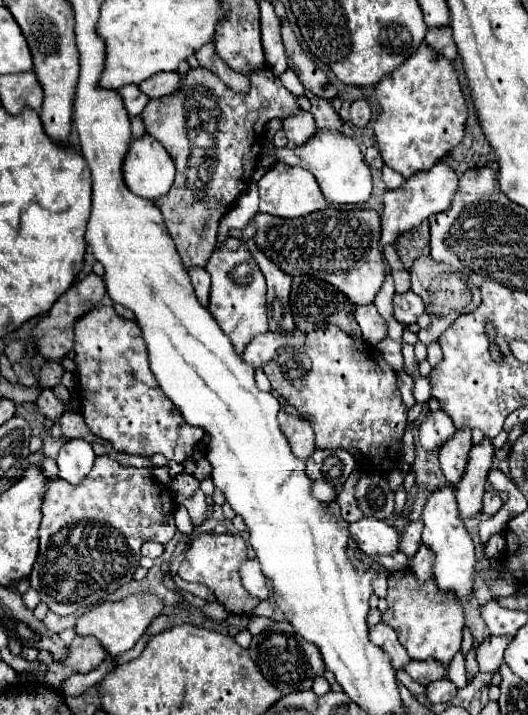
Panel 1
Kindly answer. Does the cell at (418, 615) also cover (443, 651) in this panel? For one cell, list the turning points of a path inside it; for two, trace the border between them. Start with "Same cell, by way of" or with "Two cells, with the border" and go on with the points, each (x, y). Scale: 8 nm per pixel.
Same cell, by way of (438, 627)

